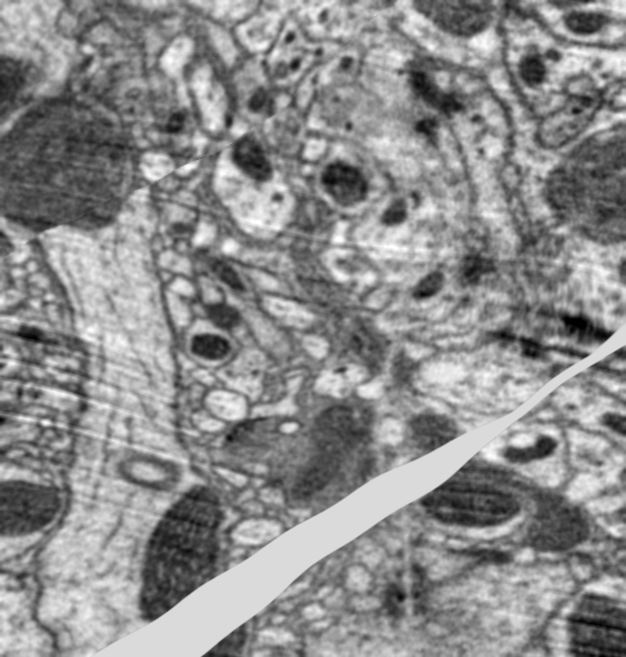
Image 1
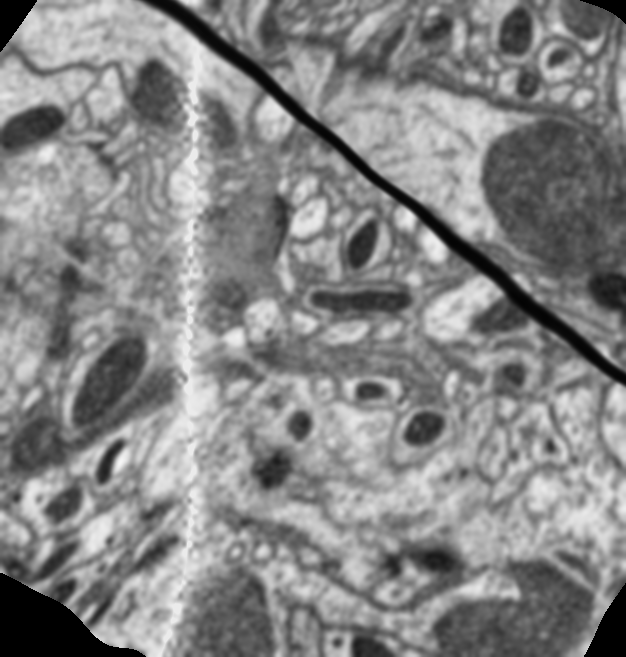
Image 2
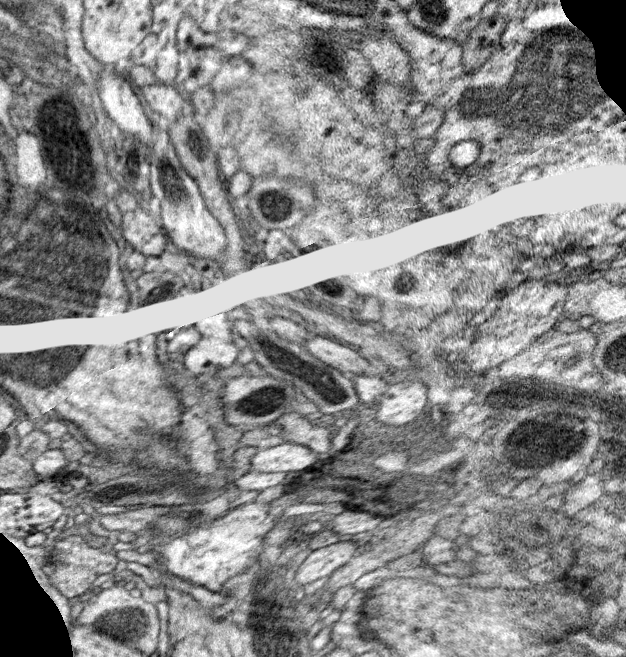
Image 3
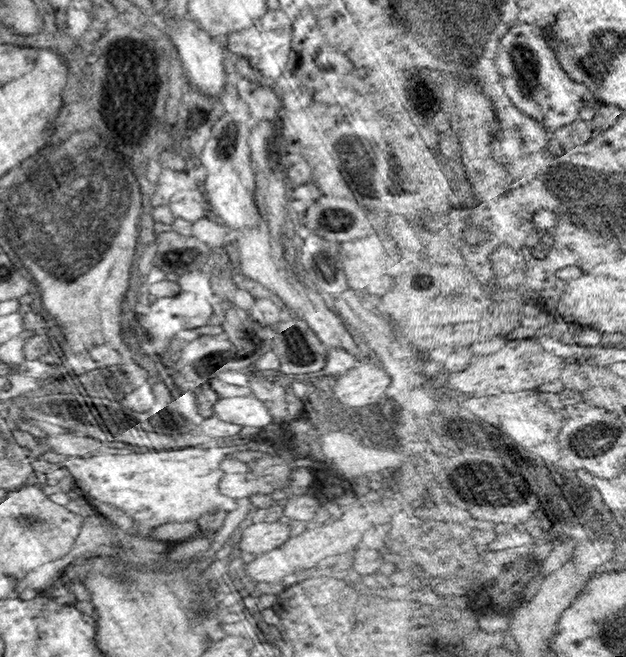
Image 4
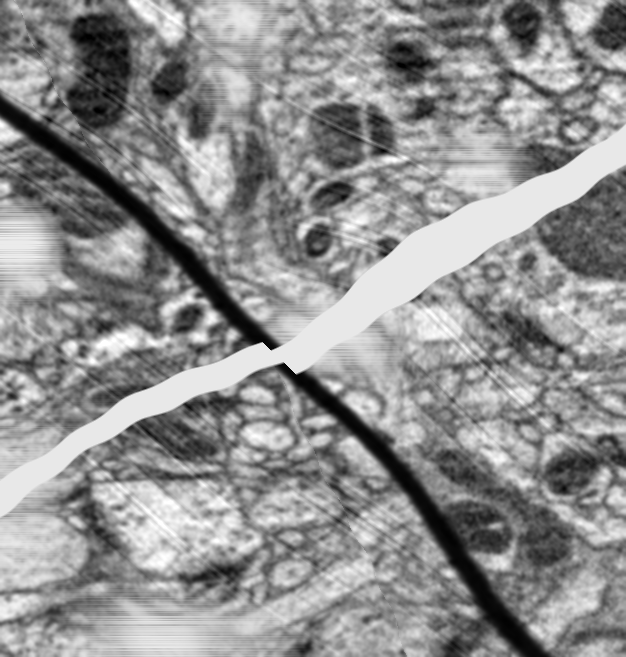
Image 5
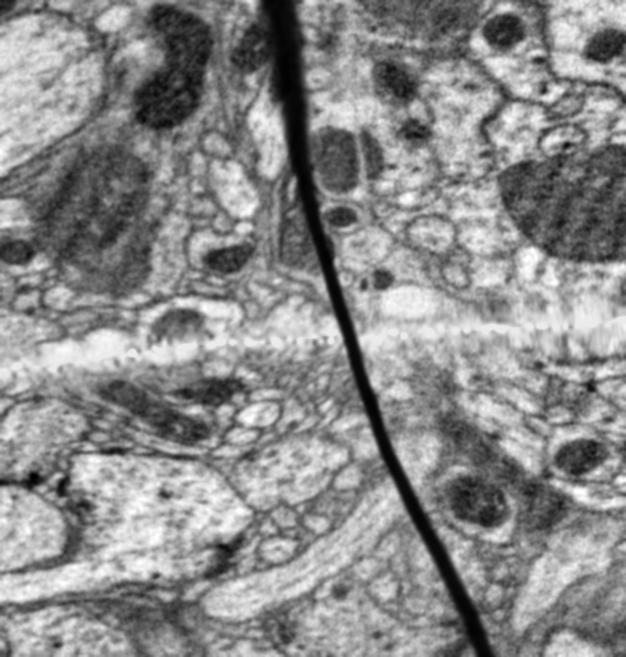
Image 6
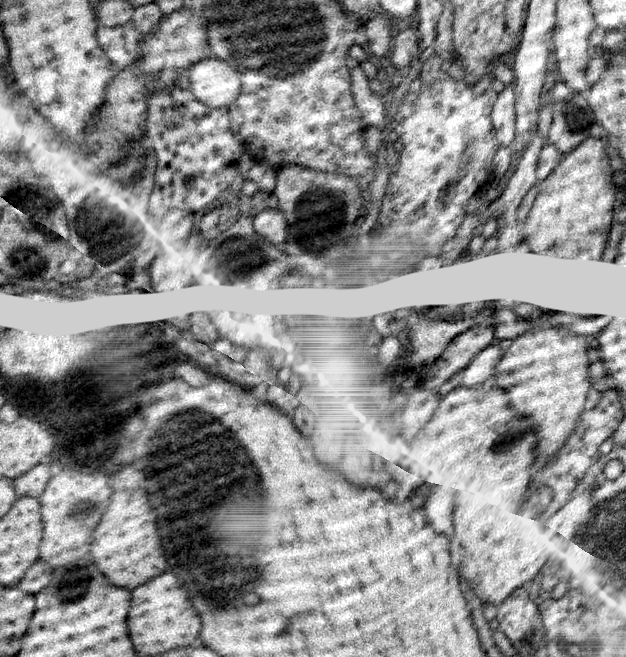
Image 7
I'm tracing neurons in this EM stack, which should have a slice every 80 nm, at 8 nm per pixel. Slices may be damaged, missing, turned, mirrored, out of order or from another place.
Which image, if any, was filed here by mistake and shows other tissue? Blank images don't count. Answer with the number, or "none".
7

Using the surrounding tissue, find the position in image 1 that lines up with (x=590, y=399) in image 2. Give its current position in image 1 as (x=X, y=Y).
(x=245, y=24)

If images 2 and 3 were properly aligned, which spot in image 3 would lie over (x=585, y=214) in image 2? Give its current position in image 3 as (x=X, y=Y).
(x=49, y=241)

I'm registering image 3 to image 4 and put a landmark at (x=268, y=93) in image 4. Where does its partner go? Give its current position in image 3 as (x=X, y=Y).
(x=176, y=93)

